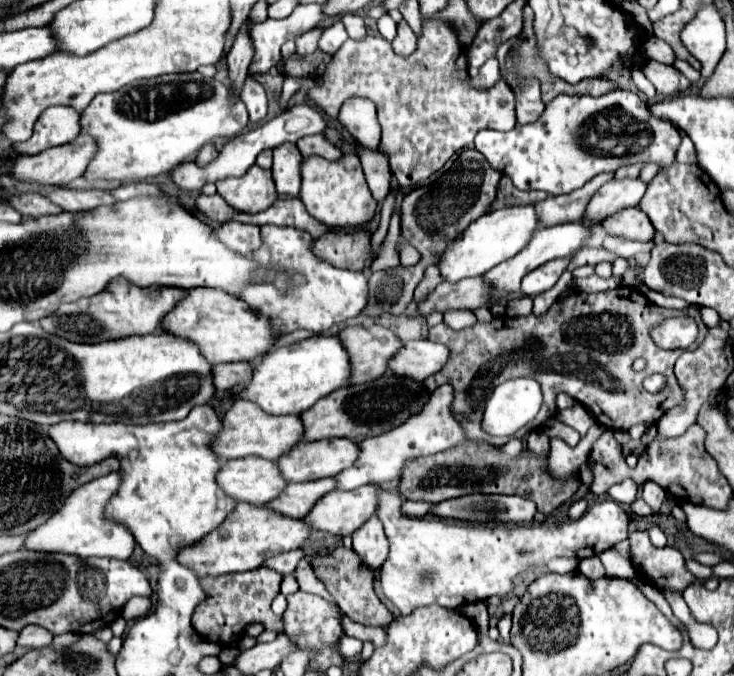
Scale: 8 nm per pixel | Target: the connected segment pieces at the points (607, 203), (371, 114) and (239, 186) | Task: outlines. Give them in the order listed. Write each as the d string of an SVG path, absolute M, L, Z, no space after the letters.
M635 178L635 180L611 180L611 182L603 184L599 188L599 192L593 196L593 200L589 202L589 208L585 212L587 222L601 222L605 216L609 216L609 214L613 214L613 212L617 212L621 208L637 206L641 202L641 196L645 194L645 188L647 188L647 184L643 180L639 180L639 178Z
M367 98L345 100L338 114L338 121L365 148L377 148L381 128L375 114L375 104Z
M257 164L243 176L229 176L215 182L217 192L225 202L241 212L263 212L277 200L277 190L271 180L271 170L263 170Z

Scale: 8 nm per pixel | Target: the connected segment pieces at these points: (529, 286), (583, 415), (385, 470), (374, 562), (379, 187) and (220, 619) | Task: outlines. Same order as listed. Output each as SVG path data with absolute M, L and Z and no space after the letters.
M561 258L561 260L551 260L549 264L543 264L541 268L535 268L533 272L529 272L523 278L521 292L531 298L541 292L547 292L549 288L553 288L557 284L557 280L565 272L567 264L569 264L569 258Z
M575 404L575 406L569 408L569 410L561 410L561 412L557 414L557 418L559 418L563 424L575 428L575 430L581 434L581 438L583 438L583 436L587 434L587 430L595 424L593 416L589 414L589 410L587 410L583 404Z
M451 384L439 386L433 392L431 400L423 406L423 410L419 414L411 416L405 424L401 424L399 428L393 428L381 436L359 442L359 446L361 446L359 458L349 470L337 474L337 482L339 482L337 488L353 490L353 488L359 488L365 484L385 484L385 482L399 480L405 460L445 452L449 448L455 448L461 442L465 442L467 440L465 430L459 426L459 420L453 416L451 406L453 406L453 386Z
M377 516L367 520L357 532L353 532L353 550L361 558L361 564L369 570L375 572L383 566L389 554L389 540Z
M367 150L361 152L361 164L363 164L363 172L369 184L369 190L373 194L375 200L383 200L389 192L389 182L391 182L391 168L387 162L387 156L379 150Z
M259 566L249 572L233 572L225 576L207 576L203 582L209 590L207 600L203 600L193 614L193 628L195 632L207 640L215 642L219 646L229 648L231 644L237 644L245 632L245 628L253 622L261 622L265 628L281 628L283 622L271 612L271 602L279 594L279 584L283 576L273 570Z

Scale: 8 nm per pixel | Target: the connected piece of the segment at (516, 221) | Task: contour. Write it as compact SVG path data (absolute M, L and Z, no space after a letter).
M535 204L493 210L485 216L481 216L479 220L475 220L473 224L469 224L469 228L463 232L463 236L459 236L457 240L453 240L447 246L439 268L449 282L457 282L467 276L485 274L487 270L495 268L497 264L501 264L501 262L513 258L517 252L521 252L521 248L525 248L525 244L529 244L537 226L539 226L539 216L535 210Z

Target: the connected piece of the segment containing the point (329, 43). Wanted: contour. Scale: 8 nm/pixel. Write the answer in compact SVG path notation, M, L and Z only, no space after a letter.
M337 20L329 28L325 28L325 32L323 32L321 40L319 40L319 50L333 55L347 38L349 38L349 34L345 32L345 26L341 24L341 21Z

